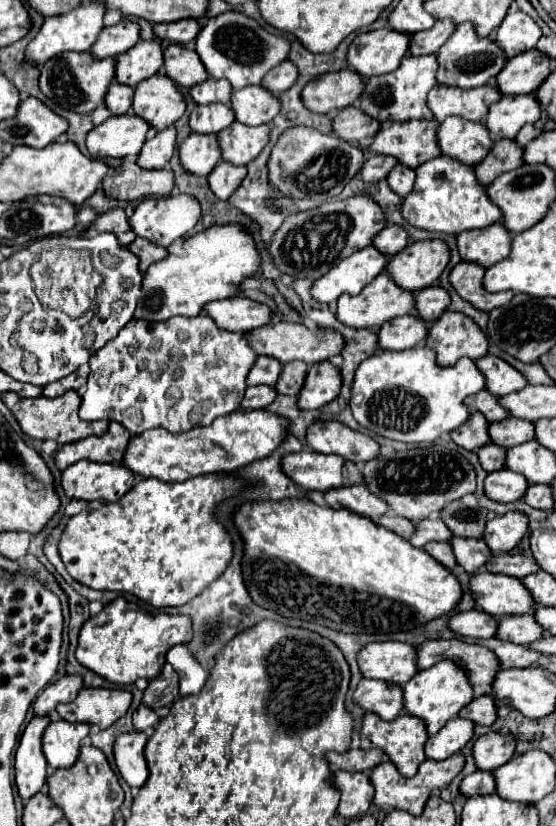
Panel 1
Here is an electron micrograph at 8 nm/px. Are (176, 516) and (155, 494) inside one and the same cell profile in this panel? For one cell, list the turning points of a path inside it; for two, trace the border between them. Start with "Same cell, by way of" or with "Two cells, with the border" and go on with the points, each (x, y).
Same cell, by way of (166, 515)

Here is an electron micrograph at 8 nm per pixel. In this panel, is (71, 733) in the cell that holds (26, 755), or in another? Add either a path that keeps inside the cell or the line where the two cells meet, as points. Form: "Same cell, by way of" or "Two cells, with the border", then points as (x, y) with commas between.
Two cells, with the border (50, 770), (43, 754), (42, 737), (45, 728), (52, 722), (52, 718)

